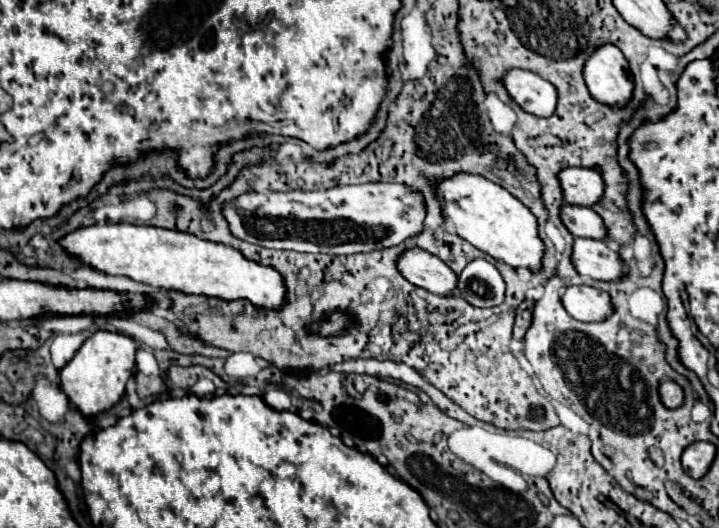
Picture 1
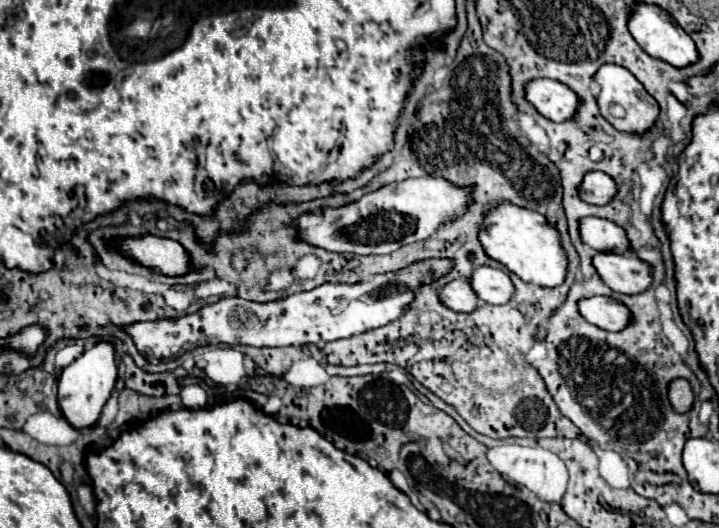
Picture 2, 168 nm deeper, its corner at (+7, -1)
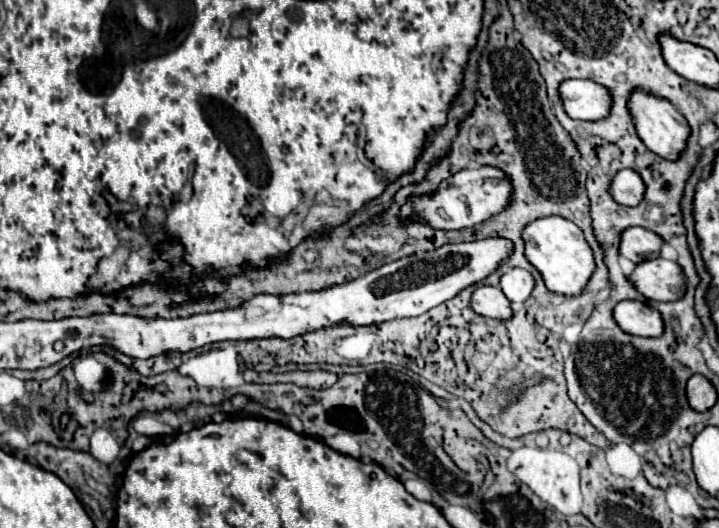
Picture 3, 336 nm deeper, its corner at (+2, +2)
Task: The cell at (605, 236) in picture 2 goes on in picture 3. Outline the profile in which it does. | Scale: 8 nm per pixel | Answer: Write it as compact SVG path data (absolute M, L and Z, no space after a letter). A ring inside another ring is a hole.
M627 228L621 234L619 254L635 264L641 264L645 260L659 258L663 244L665 240L647 228Z

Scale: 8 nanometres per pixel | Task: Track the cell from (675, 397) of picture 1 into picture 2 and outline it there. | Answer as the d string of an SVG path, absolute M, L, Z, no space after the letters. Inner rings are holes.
M674 379L668 385L668 401L674 411L686 413L694 403L694 393L690 389L690 383L686 379Z

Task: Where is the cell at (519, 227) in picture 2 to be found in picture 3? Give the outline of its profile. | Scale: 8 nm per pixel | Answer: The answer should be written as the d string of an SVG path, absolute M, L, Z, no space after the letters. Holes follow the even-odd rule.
M547 216L545 220L537 220L529 224L529 228L525 228L523 232L523 240L525 240L525 252L529 256L529 262L541 272L551 292L563 296L579 296L585 290L597 266L595 266L593 250L587 244L577 224L561 216Z

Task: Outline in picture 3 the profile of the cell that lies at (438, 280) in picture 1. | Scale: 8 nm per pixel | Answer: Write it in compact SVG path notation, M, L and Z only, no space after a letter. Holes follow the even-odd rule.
M479 286L471 298L471 308L481 316L497 320L509 320L513 316L511 302L501 292L501 288L493 286Z

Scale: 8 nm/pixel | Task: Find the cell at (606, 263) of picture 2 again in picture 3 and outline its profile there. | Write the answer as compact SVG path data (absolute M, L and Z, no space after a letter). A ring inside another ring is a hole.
M657 258L637 264L631 274L635 288L647 298L657 302L673 302L685 294L685 274L677 262Z

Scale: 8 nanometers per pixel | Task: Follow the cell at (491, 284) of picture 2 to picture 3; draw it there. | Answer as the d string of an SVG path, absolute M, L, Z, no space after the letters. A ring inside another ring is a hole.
M513 268L501 278L501 290L511 302L525 302L535 288L533 276L523 268Z

